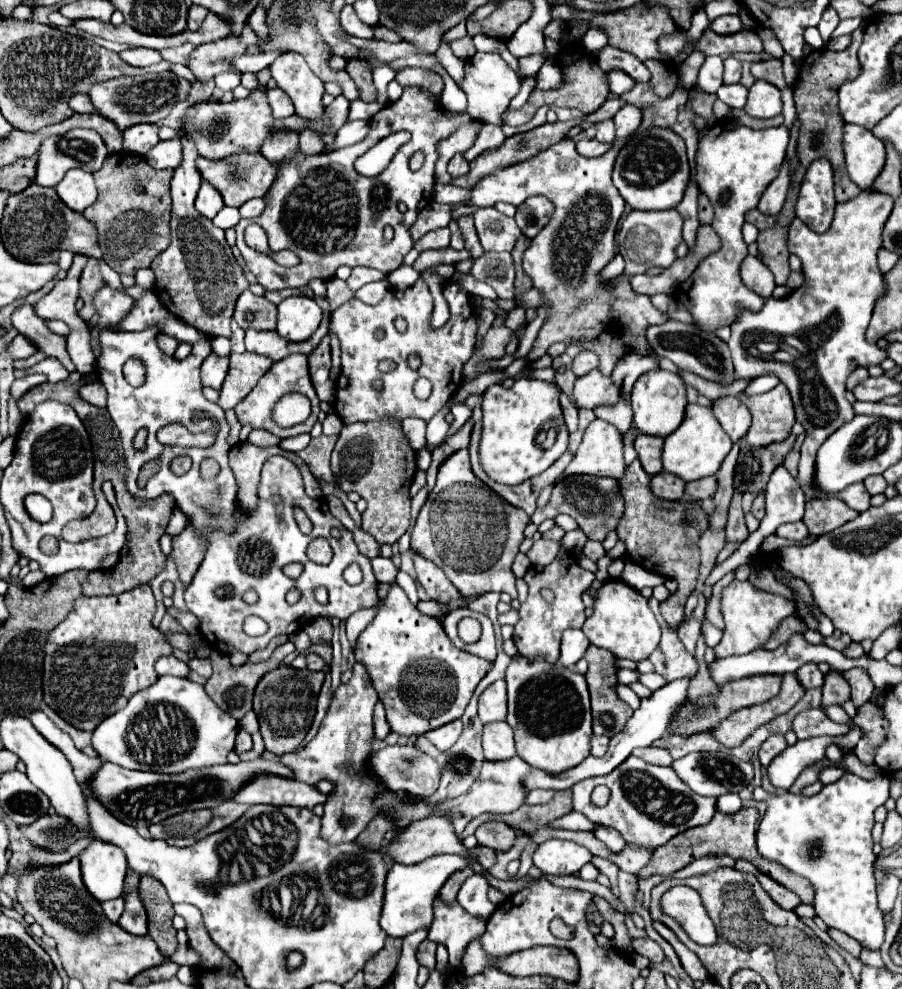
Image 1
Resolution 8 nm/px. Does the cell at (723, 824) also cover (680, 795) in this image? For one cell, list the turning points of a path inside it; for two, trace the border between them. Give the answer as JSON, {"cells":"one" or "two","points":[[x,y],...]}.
{"cells":"two","points":[[654,851],[656,851],[656,848],[666,844],[666,842],[669,842],[674,836],[687,832],[690,828],[708,824],[717,811]]}

